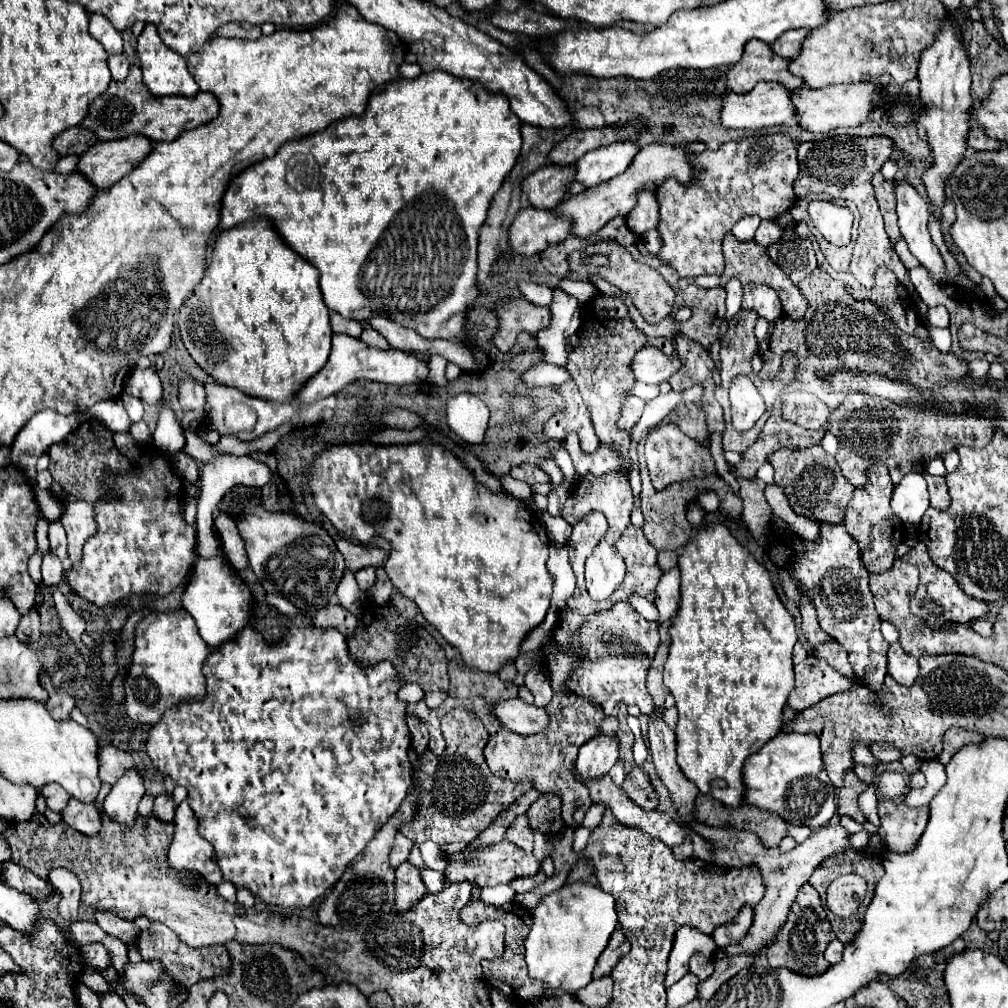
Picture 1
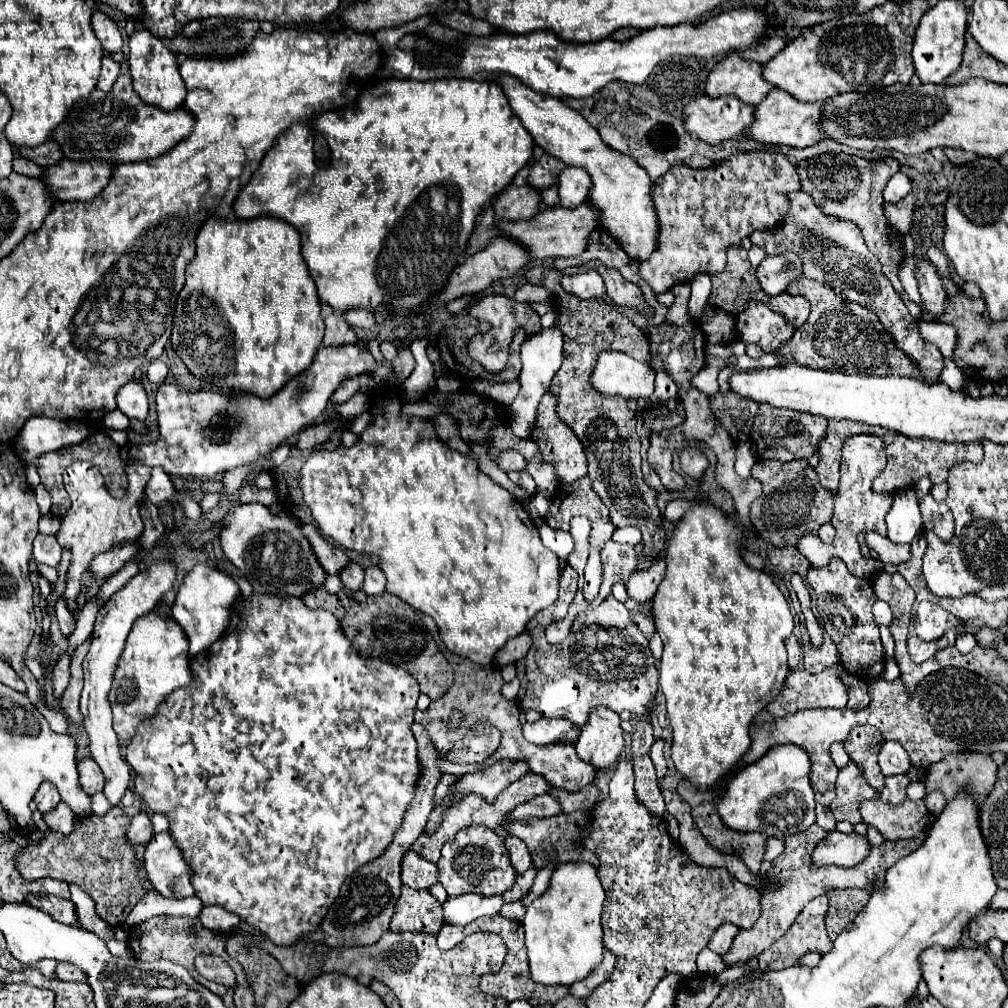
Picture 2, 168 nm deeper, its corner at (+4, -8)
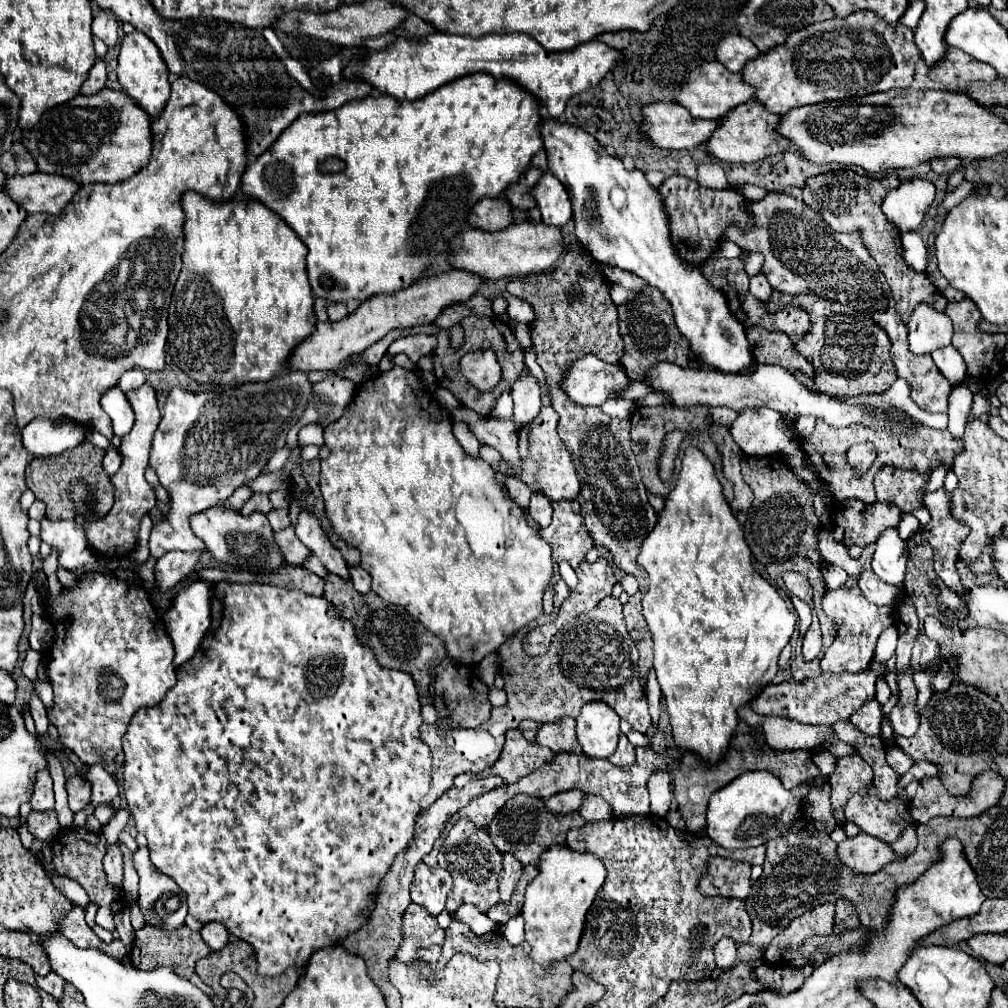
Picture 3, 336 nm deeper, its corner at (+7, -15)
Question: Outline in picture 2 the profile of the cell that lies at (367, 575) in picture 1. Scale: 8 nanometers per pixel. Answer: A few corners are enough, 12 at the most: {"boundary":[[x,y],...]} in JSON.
{"boundary":[[350,564],[340,580],[352,592],[362,590],[364,568]]}

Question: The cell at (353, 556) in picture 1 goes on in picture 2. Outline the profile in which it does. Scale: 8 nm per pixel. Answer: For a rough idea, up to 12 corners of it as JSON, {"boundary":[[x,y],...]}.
{"boundary":[[304,524],[320,564],[328,574],[342,572],[352,562],[342,548]]}

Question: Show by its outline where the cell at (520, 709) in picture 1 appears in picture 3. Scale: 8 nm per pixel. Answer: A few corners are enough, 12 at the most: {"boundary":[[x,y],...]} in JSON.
{"boundary":[[565,717],[539,727],[539,745],[551,751],[581,753],[575,719]]}

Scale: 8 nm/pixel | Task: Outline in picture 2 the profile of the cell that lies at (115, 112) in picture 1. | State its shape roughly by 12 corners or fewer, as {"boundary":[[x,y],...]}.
{"boundary":[[130,72],[52,132],[70,160],[162,156],[190,134],[186,108],[142,102]]}

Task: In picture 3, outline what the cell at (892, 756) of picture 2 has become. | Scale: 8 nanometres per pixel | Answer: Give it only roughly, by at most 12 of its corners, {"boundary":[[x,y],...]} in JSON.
{"boundary":[[893,747],[887,755],[887,763],[905,775],[913,761],[905,751]]}

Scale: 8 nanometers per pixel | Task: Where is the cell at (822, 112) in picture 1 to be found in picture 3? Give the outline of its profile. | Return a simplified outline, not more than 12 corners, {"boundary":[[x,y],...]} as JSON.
{"boundary":[[757,101],[723,115],[707,155],[753,163],[783,153],[777,117]]}

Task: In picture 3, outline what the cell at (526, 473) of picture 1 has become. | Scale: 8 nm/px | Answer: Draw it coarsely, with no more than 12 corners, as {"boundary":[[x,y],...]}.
{"boundary":[[515,477],[505,485],[521,509],[529,507],[531,489]]}

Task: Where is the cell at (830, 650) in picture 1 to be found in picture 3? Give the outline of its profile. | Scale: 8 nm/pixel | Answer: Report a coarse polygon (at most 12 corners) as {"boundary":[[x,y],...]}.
{"boundary":[[877,701],[865,703],[851,721],[861,733],[879,737],[883,721]]}

